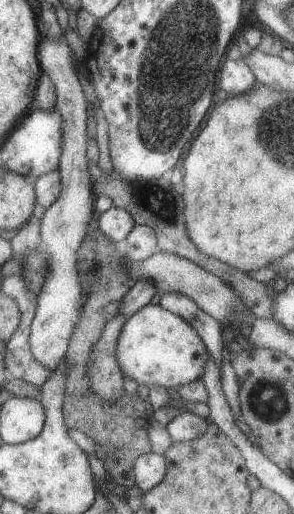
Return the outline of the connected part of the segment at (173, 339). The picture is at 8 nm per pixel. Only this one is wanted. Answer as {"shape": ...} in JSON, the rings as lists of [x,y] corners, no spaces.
{"shape":[[[144,305],[140,307],[132,316],[128,316],[126,323],[122,325],[118,335],[118,345],[116,345],[116,361],[123,375],[134,379],[137,385],[156,385],[156,387],[178,388],[184,384],[192,383],[202,377],[204,365],[208,351],[204,343],[198,337],[198,333],[182,317],[169,313],[159,305]]]}

